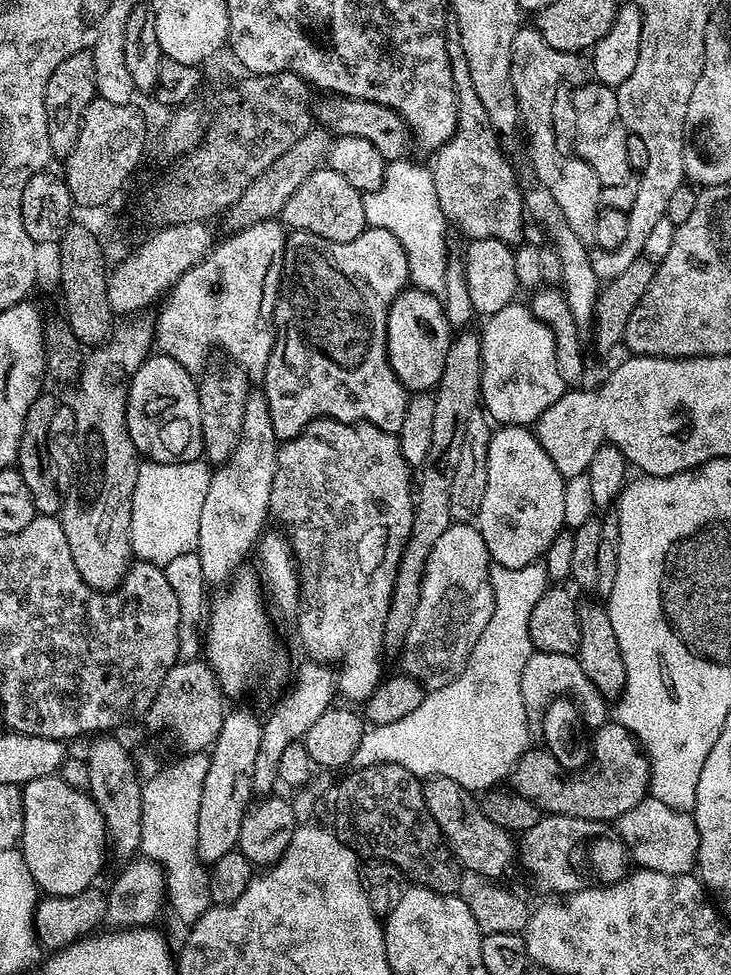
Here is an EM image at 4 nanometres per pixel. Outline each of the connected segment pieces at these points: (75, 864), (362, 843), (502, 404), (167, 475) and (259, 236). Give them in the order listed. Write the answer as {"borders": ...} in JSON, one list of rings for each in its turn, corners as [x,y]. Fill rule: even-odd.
{"borders":[[[[59,776],[38,778],[22,788],[22,834],[18,845],[34,874],[34,882],[41,893],[48,896],[73,896],[97,883],[96,875],[104,868],[104,848],[106,852],[106,833],[100,808],[87,791],[66,786]]],[[[375,764],[357,768],[349,773],[349,776],[341,784],[339,781],[334,788],[334,793],[336,792],[334,831],[342,843],[353,848],[357,856],[365,861],[381,860],[393,864],[407,879],[408,876],[412,879],[409,881],[413,885],[429,888],[447,896],[459,893],[462,869],[456,855],[448,849],[448,843],[444,840],[438,822],[434,822],[430,810],[426,810],[421,777],[410,774],[410,770],[397,764]]],[[[513,302],[506,306],[502,306],[502,310],[498,310],[498,314],[487,317],[487,319],[483,321],[484,328],[481,327],[479,329],[480,341],[482,342],[482,378],[480,379],[480,399],[482,401],[483,411],[500,426],[535,425],[537,418],[542,414],[542,410],[546,410],[549,406],[554,406],[554,402],[558,402],[558,398],[562,398],[562,394],[566,390],[562,374],[558,374],[558,358],[554,356],[554,334],[537,318],[537,316],[532,313],[531,307],[529,307],[527,303],[520,303],[521,302]]],[[[201,458],[181,464],[163,464],[149,460],[141,463],[130,514],[130,542],[136,560],[166,565],[181,554],[190,554],[198,546],[198,521],[202,502],[212,481],[213,469]]],[[[273,218],[223,238],[225,240],[221,244],[219,241],[203,260],[186,270],[186,274],[182,274],[182,278],[168,289],[162,300],[164,305],[154,319],[154,348],[159,355],[174,358],[174,362],[193,374],[203,373],[209,367],[208,355],[212,348],[221,348],[228,352],[232,359],[229,361],[249,381],[260,382],[264,379],[266,362],[270,362],[270,350],[276,341],[272,315],[276,296],[280,293],[280,277],[284,275],[286,228],[279,219]]]]}

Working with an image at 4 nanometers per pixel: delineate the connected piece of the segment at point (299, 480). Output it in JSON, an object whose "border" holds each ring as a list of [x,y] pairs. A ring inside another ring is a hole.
{"border":[[[327,418],[322,420],[312,420],[302,429],[298,435],[289,440],[283,441],[277,447],[276,450],[276,465],[274,466],[274,478],[272,479],[272,489],[270,490],[270,506],[268,507],[271,519],[277,520],[281,524],[279,527],[282,529],[283,535],[286,537],[289,548],[292,549],[292,555],[296,561],[297,569],[300,573],[300,603],[298,613],[300,617],[296,620],[296,632],[300,635],[300,644],[309,652],[313,661],[327,664],[329,666],[337,666],[340,664],[340,668],[335,669],[336,673],[336,687],[341,697],[345,696],[348,700],[357,700],[357,702],[363,702],[370,698],[370,694],[375,690],[377,684],[382,679],[382,673],[380,673],[380,656],[382,657],[382,649],[384,647],[384,623],[386,622],[386,614],[388,613],[388,607],[392,601],[392,591],[394,590],[394,582],[396,581],[396,567],[400,565],[400,555],[404,552],[404,543],[408,541],[408,535],[412,529],[412,513],[414,511],[414,472],[410,465],[402,458],[402,450],[400,449],[399,439],[393,433],[384,432],[378,426],[373,424],[358,423],[347,424],[341,420],[329,420]]]}

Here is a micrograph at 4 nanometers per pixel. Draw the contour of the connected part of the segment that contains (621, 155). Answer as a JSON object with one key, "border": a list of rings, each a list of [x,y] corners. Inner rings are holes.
{"border":[[[584,82],[572,96],[572,116],[576,119],[575,155],[579,156],[598,174],[601,185],[614,186],[630,175],[627,162],[626,140],[630,130],[622,122],[620,100],[615,88],[599,82]]]}

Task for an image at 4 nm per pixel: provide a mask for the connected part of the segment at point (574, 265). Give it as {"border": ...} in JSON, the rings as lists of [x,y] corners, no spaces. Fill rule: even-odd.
{"border":[[[528,178],[528,181],[523,181],[522,195],[524,197],[524,210],[530,217],[531,223],[533,220],[548,235],[547,243],[558,254],[560,259],[558,280],[562,285],[566,302],[570,306],[570,314],[574,314],[574,322],[582,330],[591,329],[596,297],[601,292],[602,282],[594,274],[589,245],[578,238],[578,234],[574,234],[574,230],[570,230],[562,206],[558,206],[558,202],[554,202],[554,194],[550,194],[550,190],[546,190],[546,186],[542,186],[534,178]]]}

